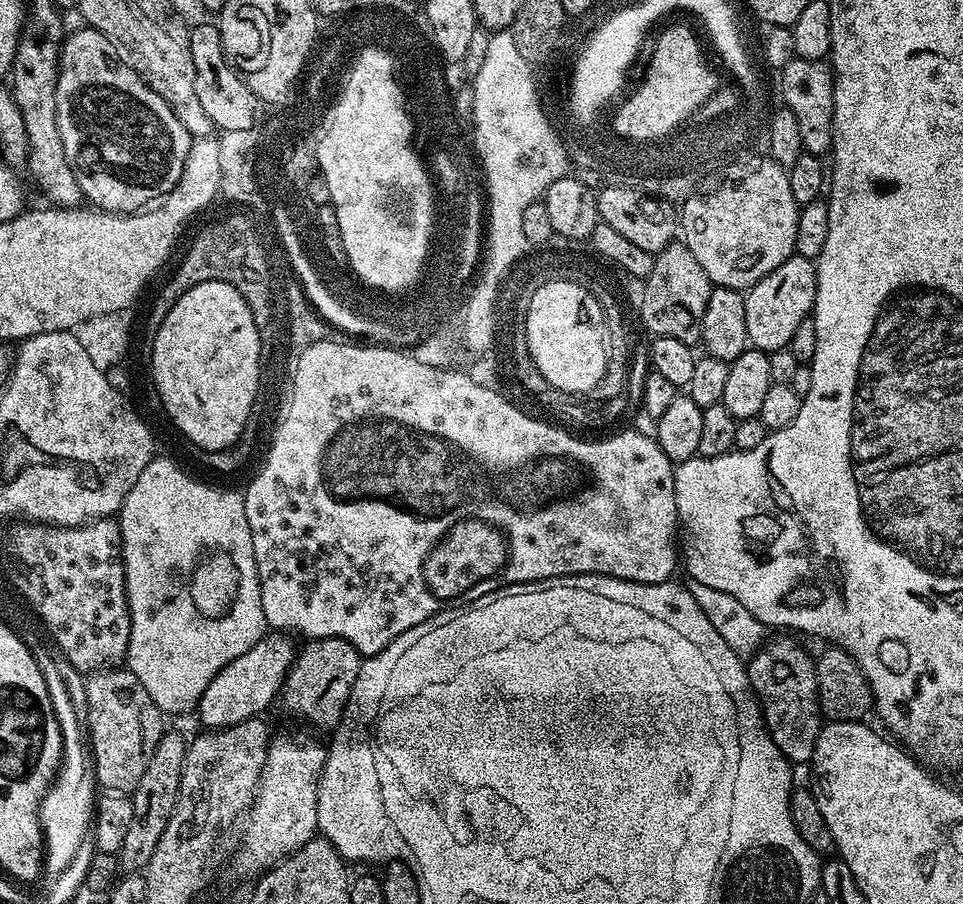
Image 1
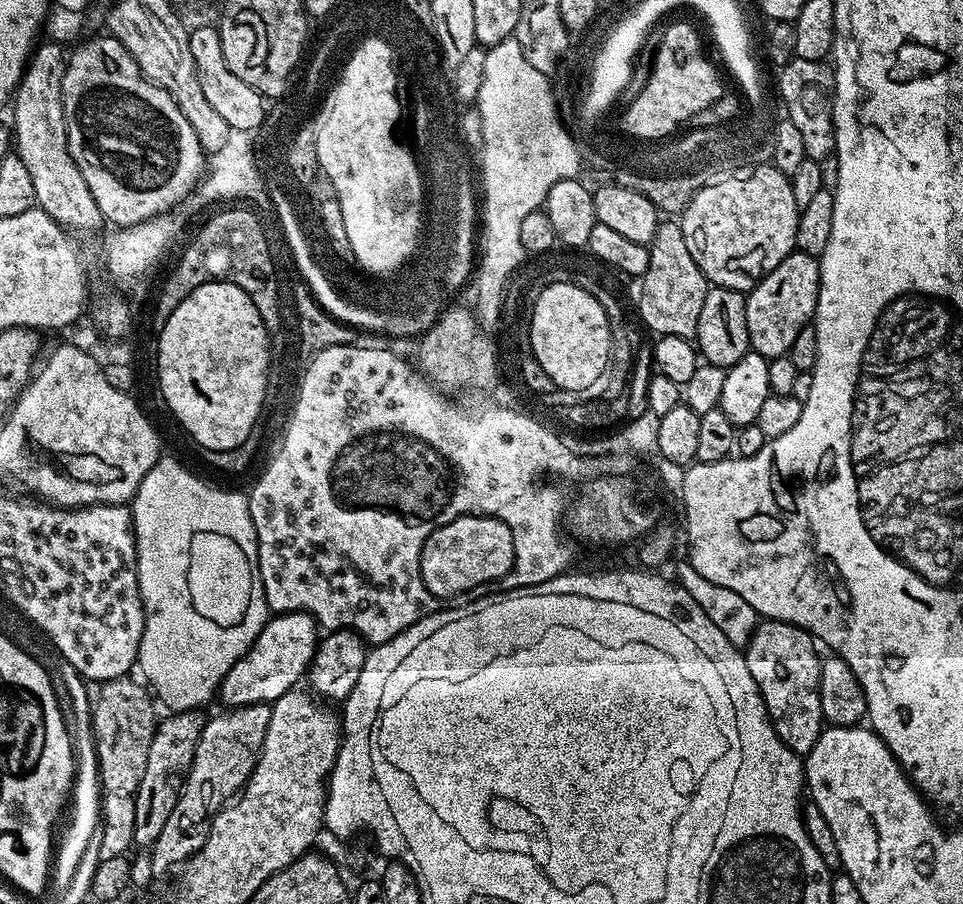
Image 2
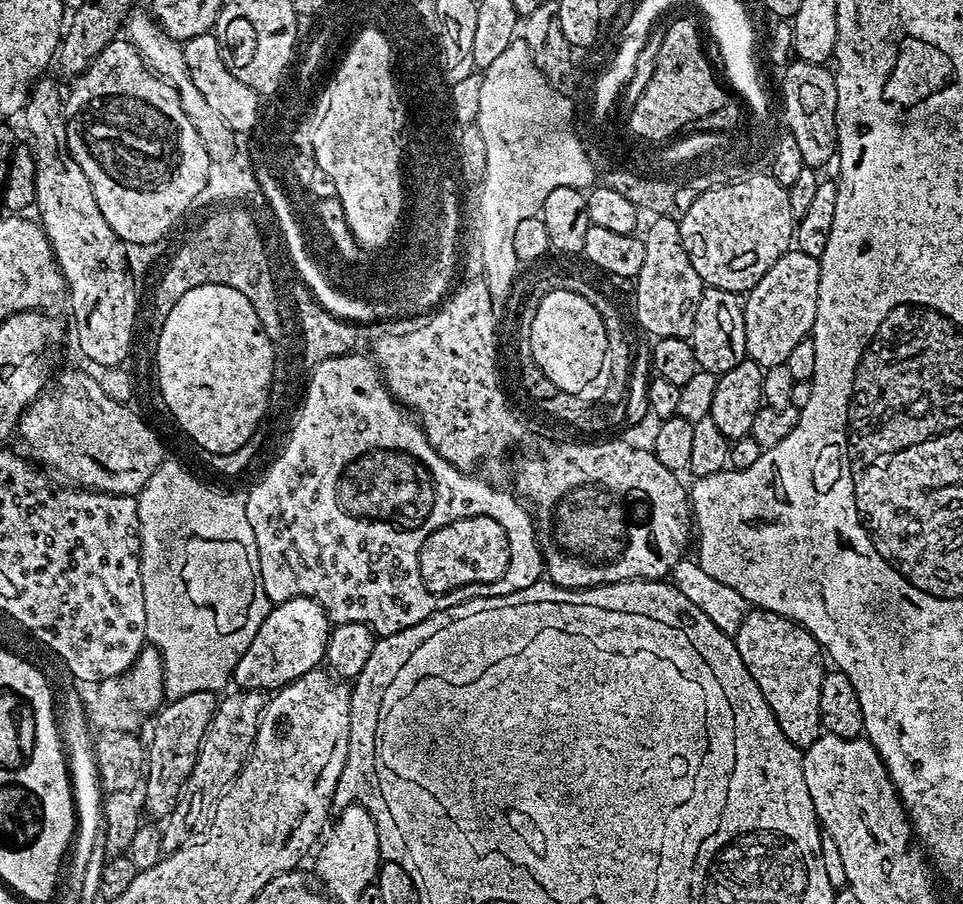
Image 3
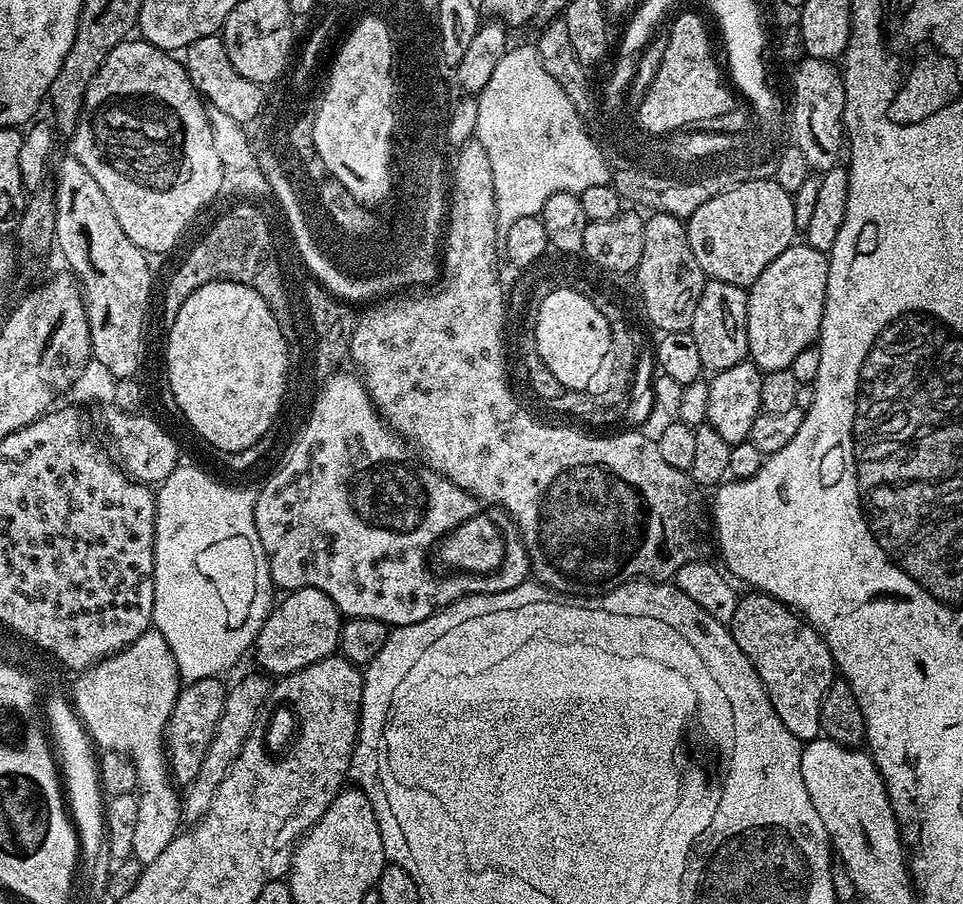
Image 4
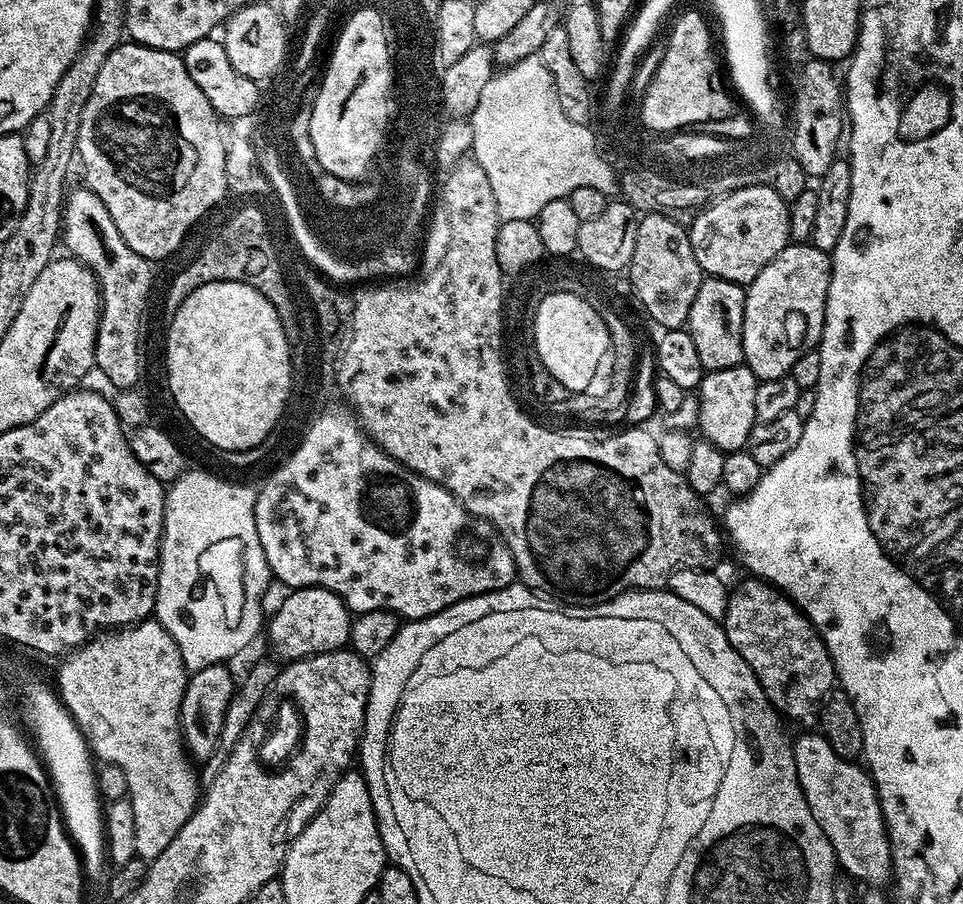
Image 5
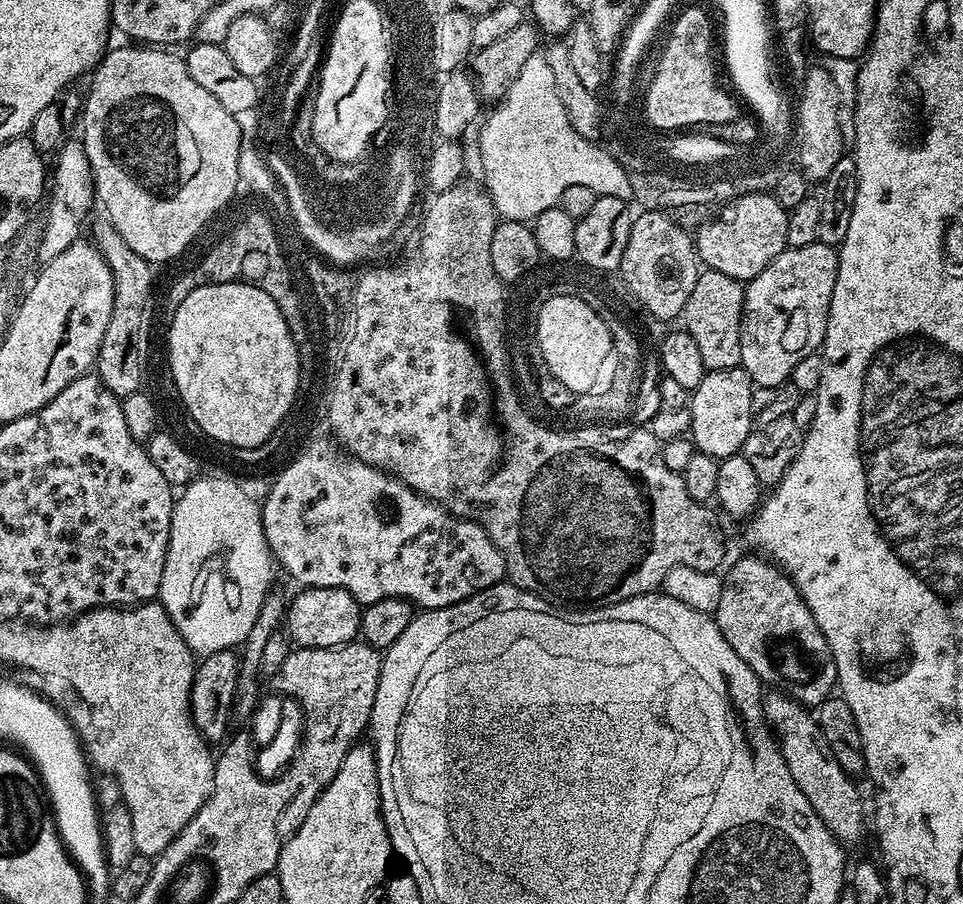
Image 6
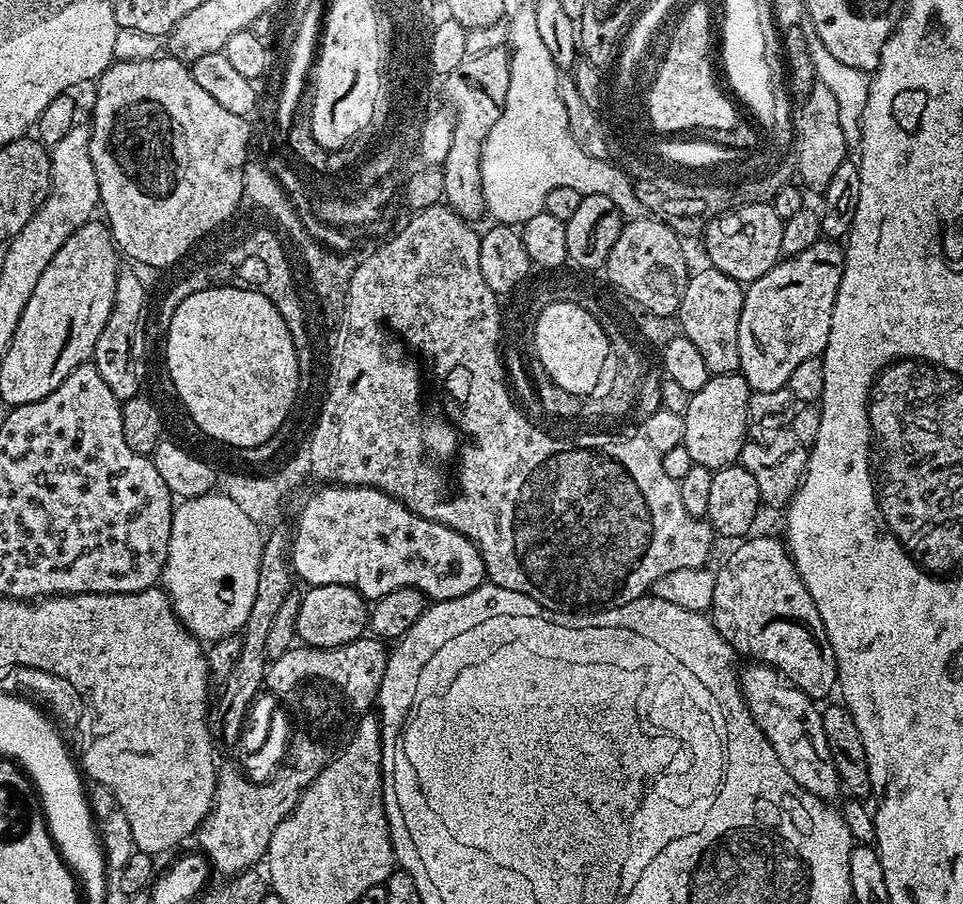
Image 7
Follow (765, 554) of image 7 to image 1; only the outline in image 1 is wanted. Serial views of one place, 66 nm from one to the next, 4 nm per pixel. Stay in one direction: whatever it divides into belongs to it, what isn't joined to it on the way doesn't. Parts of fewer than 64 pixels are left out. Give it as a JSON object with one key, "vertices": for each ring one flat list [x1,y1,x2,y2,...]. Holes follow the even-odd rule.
{"vertices":[[769,639,764,647,747,661,746,667,748,681,752,683,752,690,760,701,764,726,768,729,774,746,778,746,778,750,782,750,784,757,793,765,807,765,816,749,816,739,819,738,822,727,820,699,816,696,816,661,813,653,808,653,796,640]]}

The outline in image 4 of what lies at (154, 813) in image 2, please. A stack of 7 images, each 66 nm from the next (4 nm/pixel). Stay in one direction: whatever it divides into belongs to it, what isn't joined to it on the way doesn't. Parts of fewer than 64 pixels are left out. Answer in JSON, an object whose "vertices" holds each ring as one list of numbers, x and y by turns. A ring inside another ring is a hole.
{"vertices":[[219,677,193,680,181,687,175,700,165,732,165,755,168,758,169,773,177,785,188,784,201,769,205,752,213,741,218,720,222,716,222,706,225,705,227,687,222,683]]}

